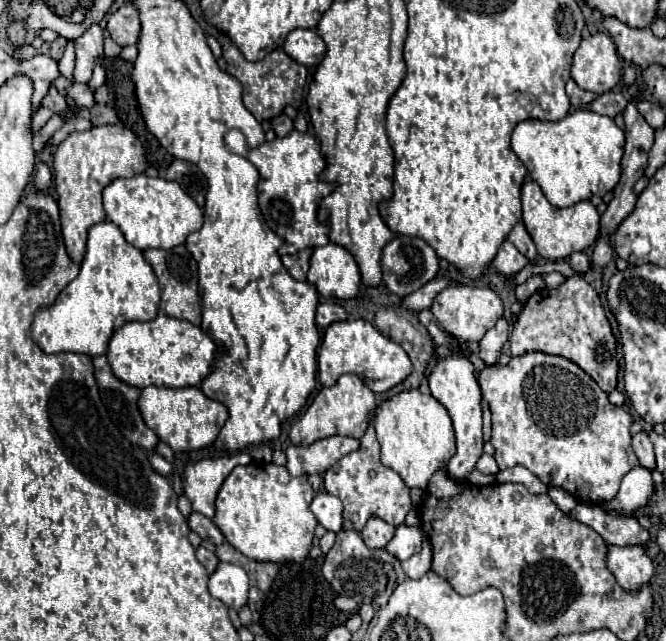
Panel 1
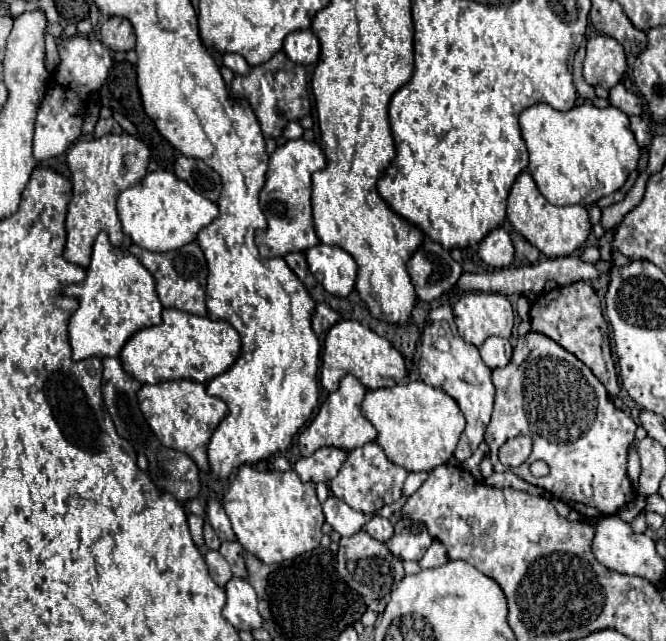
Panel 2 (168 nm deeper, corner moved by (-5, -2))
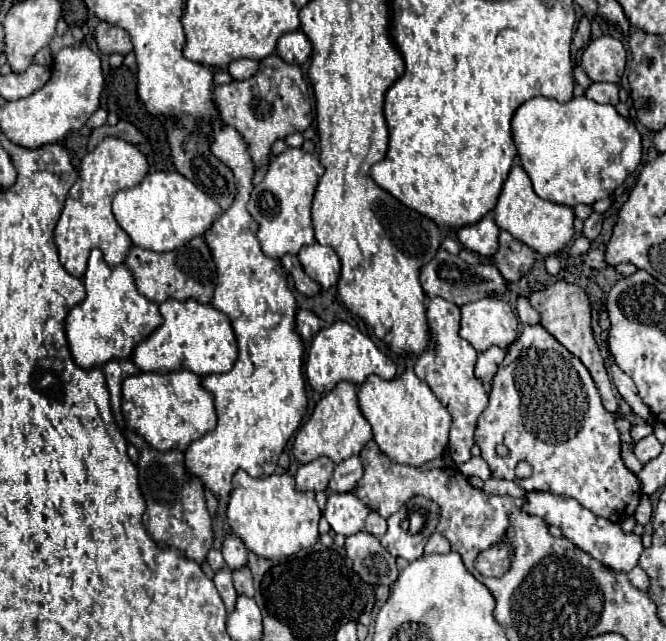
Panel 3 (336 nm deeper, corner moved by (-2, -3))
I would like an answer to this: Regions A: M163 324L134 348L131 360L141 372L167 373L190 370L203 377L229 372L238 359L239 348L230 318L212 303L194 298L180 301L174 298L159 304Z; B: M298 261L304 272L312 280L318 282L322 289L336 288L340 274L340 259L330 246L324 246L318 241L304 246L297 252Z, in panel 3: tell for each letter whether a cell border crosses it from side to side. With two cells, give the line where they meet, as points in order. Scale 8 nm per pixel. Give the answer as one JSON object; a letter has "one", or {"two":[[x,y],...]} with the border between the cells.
{"A":"one","B":"one"}

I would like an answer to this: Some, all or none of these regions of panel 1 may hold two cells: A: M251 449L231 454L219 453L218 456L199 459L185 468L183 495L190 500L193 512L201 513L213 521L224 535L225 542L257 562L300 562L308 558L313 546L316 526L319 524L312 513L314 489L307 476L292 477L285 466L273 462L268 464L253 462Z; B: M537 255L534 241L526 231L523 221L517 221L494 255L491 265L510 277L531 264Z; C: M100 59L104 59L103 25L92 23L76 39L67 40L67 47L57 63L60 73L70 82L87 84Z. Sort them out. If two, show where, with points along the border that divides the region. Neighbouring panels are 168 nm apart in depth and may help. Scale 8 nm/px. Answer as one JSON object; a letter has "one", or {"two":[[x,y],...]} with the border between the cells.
{"A":{"two":[[252,462],[238,464],[223,479],[214,499],[215,512],[211,519]]},"B":{"two":[[507,240],[518,251],[530,262]]},"C":{"two":[[73,40],[74,61],[73,81]]}}

